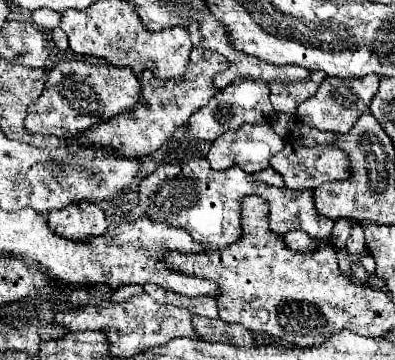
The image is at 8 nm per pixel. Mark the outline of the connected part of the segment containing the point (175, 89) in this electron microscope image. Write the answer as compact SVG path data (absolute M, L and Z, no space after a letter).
M195 46L191 50L191 60L183 76L161 80L155 78L149 70L141 74L141 88L145 90L147 106L137 106L125 114L117 114L115 118L99 124L97 128L89 130L85 136L77 138L79 144L97 144L107 150L115 150L121 156L147 156L157 152L175 132L177 128L187 126L189 116L197 112L201 106L205 106L221 88L213 86L213 78L219 72L225 72L229 68L227 58L223 58L219 52L211 52L207 48Z

